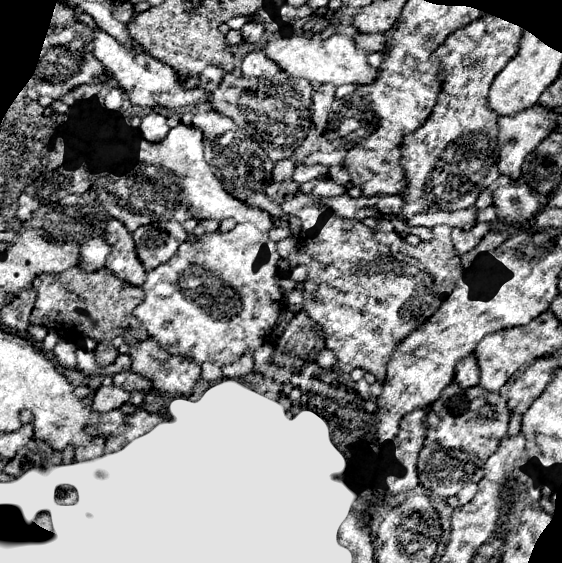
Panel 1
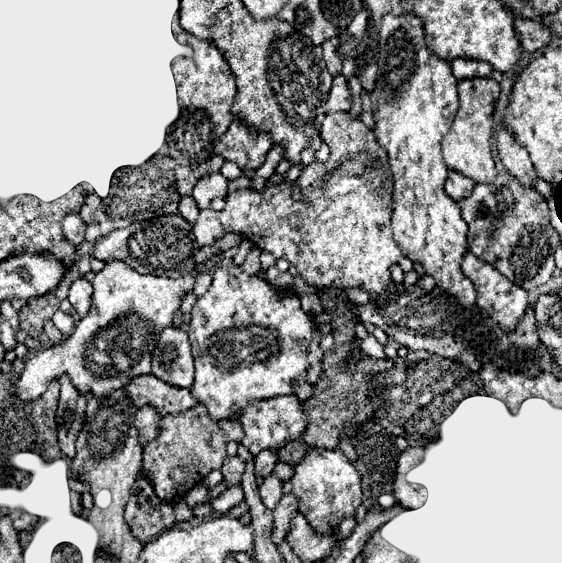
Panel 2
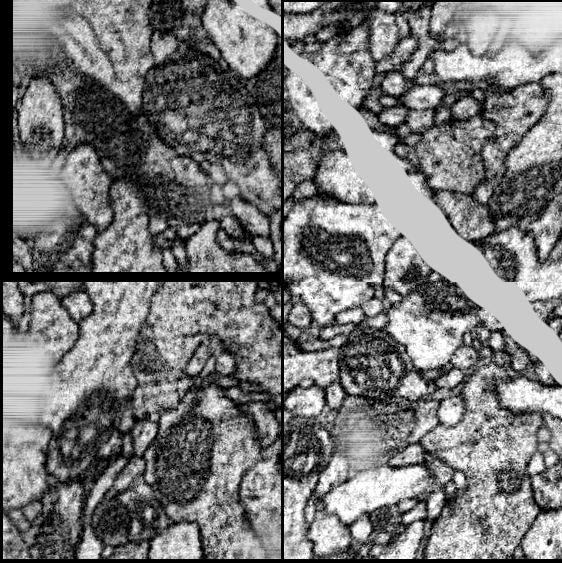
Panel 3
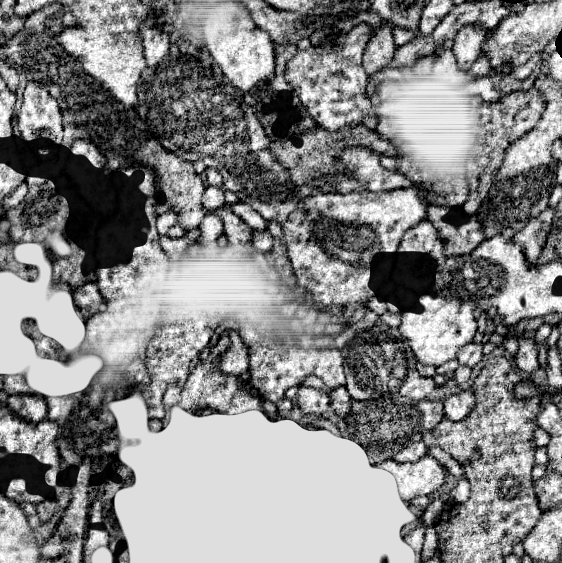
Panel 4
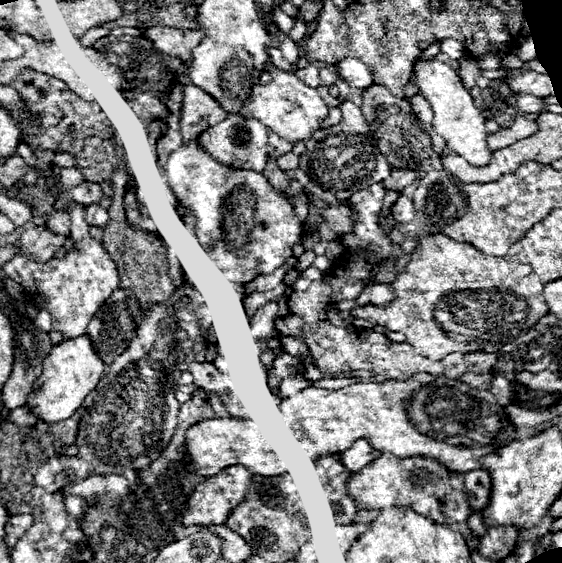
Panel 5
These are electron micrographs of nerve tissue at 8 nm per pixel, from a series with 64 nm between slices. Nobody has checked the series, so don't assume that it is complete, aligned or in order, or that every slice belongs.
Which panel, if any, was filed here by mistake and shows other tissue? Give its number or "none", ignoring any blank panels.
none

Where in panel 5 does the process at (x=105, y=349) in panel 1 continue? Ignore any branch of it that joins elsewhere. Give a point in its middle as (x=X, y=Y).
(x=86, y=192)

